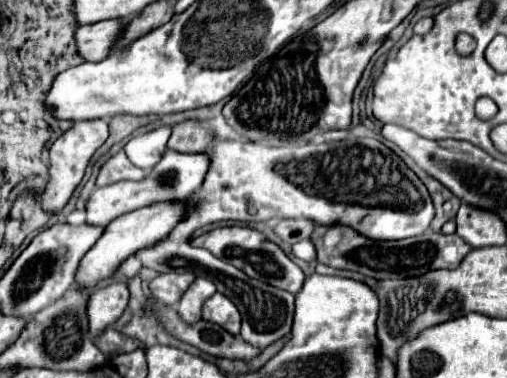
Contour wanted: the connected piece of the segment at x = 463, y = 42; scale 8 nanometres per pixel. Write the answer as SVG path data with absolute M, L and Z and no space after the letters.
M458 34L456 36L456 52L458 54L466 56L466 54L470 54L474 50L474 46L476 46L476 42L474 42L474 38L470 34Z

